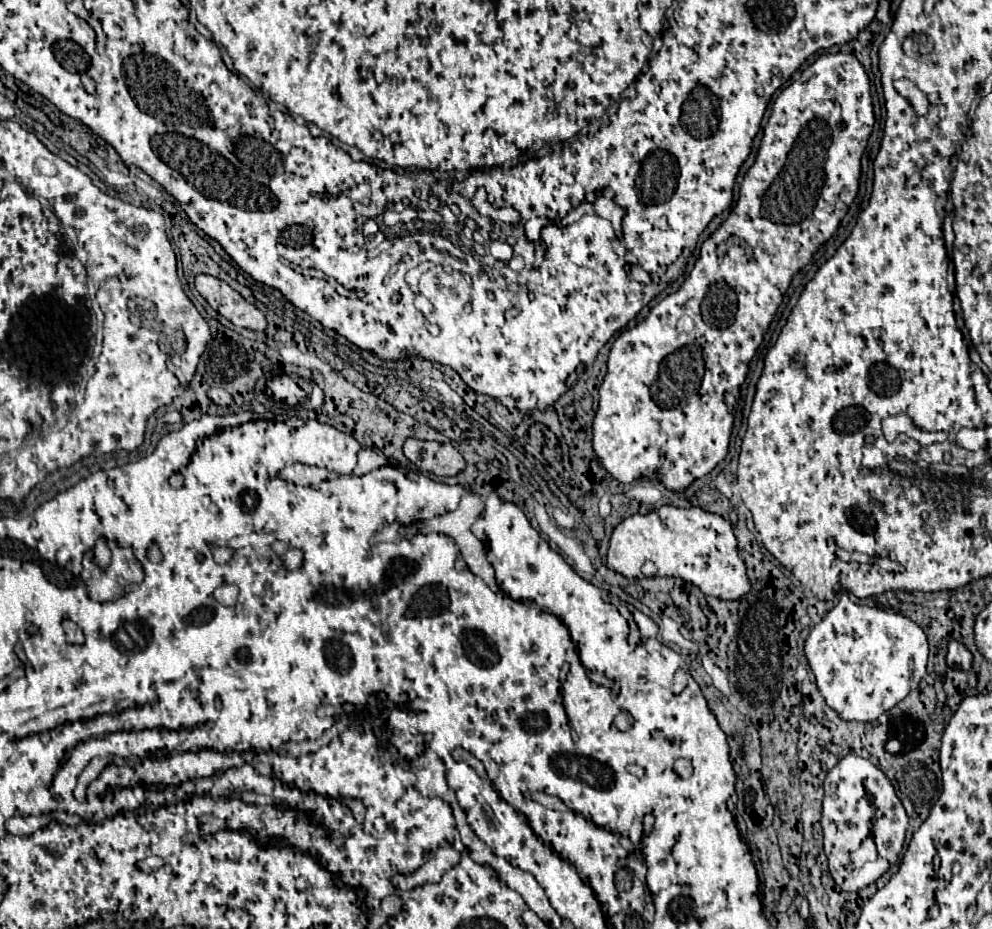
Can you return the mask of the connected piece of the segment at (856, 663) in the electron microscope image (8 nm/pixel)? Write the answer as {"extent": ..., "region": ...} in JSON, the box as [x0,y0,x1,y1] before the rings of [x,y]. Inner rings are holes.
{"extent":[805,593,927,721],"region":[[[841,593],[839,603],[827,613],[821,623],[811,629],[805,643],[809,667],[815,673],[817,687],[827,705],[833,707],[843,719],[859,721],[875,721],[881,713],[903,701],[923,679],[927,653],[927,637],[917,623],[899,613],[887,613],[879,607],[855,605],[853,601],[849,601],[847,593]]]}

